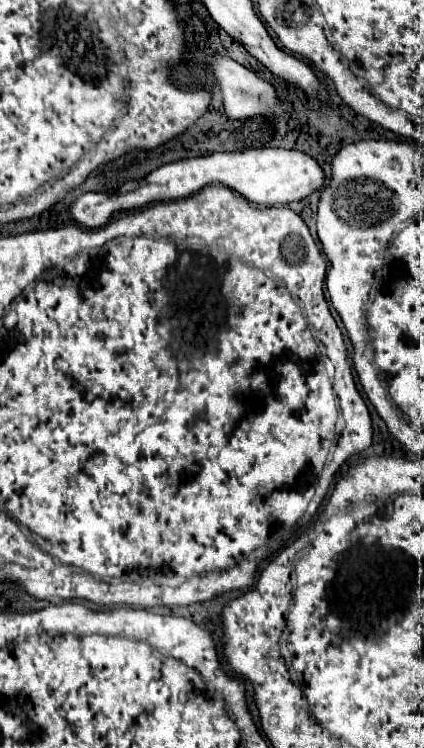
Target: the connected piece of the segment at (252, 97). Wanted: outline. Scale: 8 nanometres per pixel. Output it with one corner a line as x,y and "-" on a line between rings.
216,55
212,61
212,73
216,83
220,85
222,97
224,97
224,113
230,119
248,119
254,115
282,115
284,113
284,105
276,99
276,91
270,83
262,81
260,77
256,77
252,71
248,71
244,65
228,59
228,57
220,57

